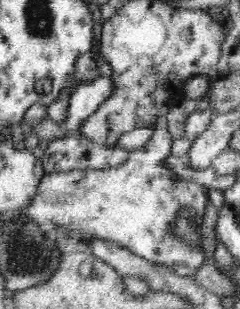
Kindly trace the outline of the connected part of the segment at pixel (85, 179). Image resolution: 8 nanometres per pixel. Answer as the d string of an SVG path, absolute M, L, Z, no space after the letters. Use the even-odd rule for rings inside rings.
M153 135L146 145L129 152L128 159L117 168L45 174L37 197L18 214L35 220L45 235L54 234L57 227L62 227L68 237L84 244L93 239L108 239L152 263L169 267L180 263L199 269L207 259L203 248L200 243L195 243L195 247L186 243L177 234L177 223L189 221L199 230L210 200L205 187L184 182L166 168L165 160L169 156L169 141L167 145L155 145Z

